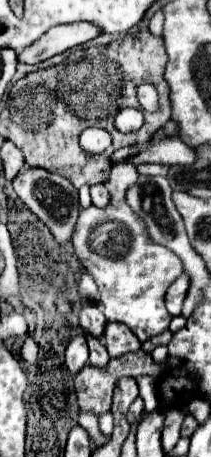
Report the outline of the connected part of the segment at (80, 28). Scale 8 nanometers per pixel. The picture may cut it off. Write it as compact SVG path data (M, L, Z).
M75 22L75 24L61 24L47 30L33 46L25 48L19 54L19 62L27 64L39 64L55 54L61 54L69 48L75 48L79 44L85 44L101 34L99 26L93 26L91 22Z

